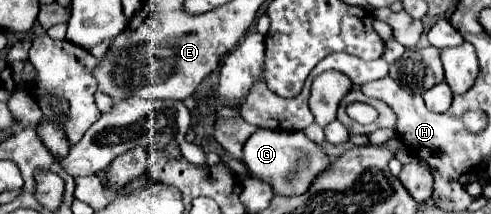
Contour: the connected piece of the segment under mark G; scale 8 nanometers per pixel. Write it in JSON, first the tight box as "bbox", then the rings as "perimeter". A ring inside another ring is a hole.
{"bbox":[244,130,328,196],"perimeter":[[[256,130],[244,144],[244,164],[252,176],[266,180],[274,186],[274,192],[280,196],[302,194],[308,190],[316,174],[320,174],[328,164],[328,154],[314,142],[310,142],[304,132],[274,132],[274,130]]]}

